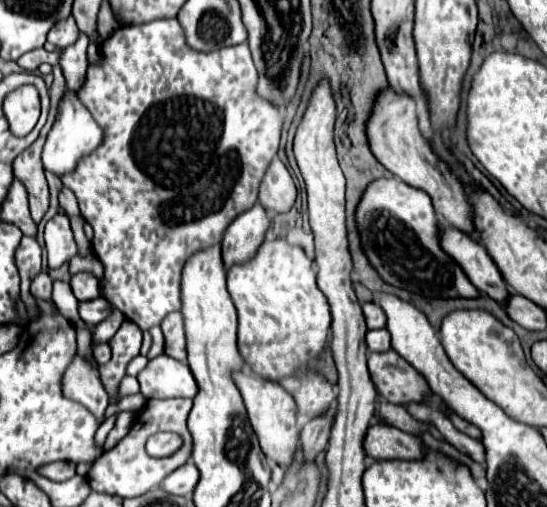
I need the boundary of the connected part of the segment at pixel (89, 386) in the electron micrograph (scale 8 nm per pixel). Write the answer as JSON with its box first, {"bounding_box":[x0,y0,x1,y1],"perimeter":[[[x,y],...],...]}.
{"bounding_box":[62,356,110,424],"perimeter":[[[76,356],[72,360],[72,364],[68,366],[62,382],[64,382],[66,398],[72,398],[72,400],[84,404],[96,416],[98,424],[102,424],[106,420],[104,412],[110,404],[110,398],[104,390],[104,384],[100,380],[96,366],[90,366],[84,358]]]}

